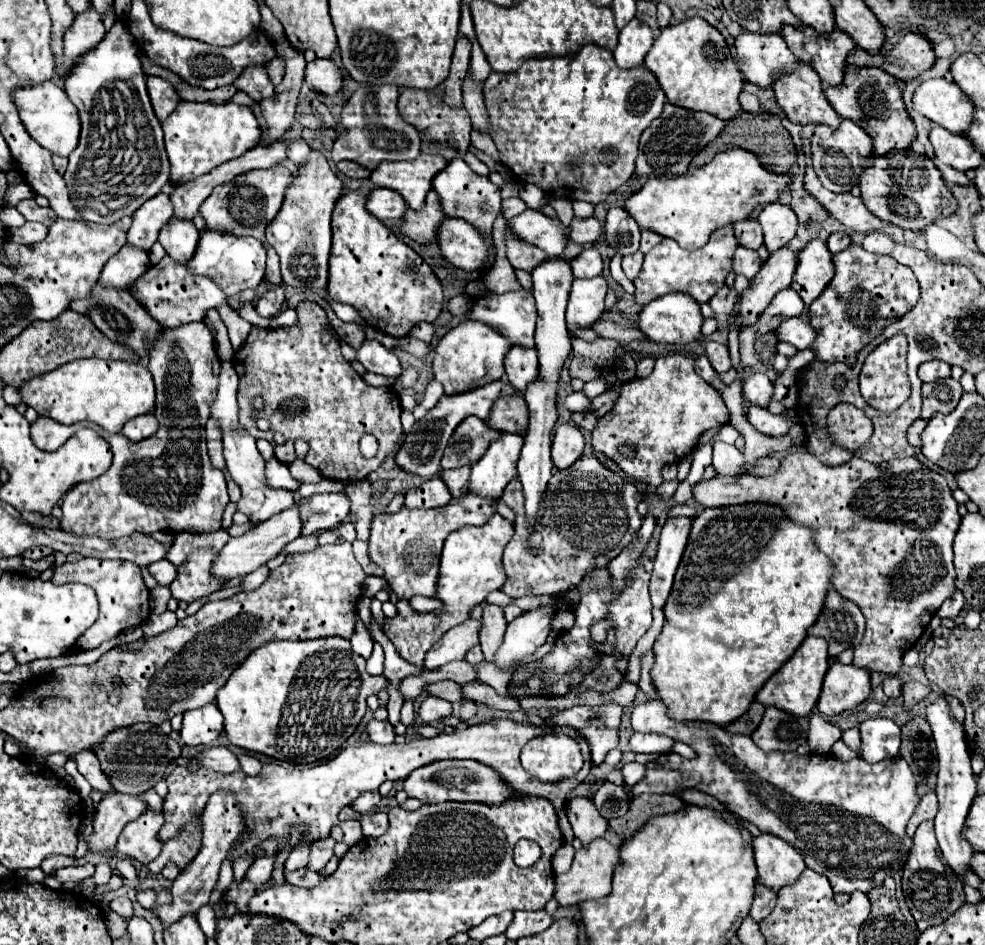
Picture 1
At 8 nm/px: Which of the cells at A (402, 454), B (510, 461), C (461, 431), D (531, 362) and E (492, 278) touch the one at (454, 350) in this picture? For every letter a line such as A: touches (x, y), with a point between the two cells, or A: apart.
A: touches (473, 387)
B: apart
C: apart
D: touches (503, 361)
E: apart

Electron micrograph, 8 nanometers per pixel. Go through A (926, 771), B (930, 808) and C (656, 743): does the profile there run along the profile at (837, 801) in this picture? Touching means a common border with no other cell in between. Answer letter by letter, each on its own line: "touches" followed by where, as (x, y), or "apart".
A: touches (913, 773)
B: touches (910, 818)
C: touches (656, 733)

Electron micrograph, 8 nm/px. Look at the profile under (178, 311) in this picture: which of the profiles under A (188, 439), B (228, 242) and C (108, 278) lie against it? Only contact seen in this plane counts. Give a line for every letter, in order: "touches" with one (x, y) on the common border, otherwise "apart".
A: touches (183, 325)
B: touches (207, 278)
C: touches (139, 277)

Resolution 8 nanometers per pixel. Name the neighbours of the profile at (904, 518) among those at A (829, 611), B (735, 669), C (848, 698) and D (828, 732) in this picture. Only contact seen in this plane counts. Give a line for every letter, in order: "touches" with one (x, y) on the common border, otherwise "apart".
A: touches (860, 611)
B: touches (790, 521)
C: touches (860, 667)
D: apart

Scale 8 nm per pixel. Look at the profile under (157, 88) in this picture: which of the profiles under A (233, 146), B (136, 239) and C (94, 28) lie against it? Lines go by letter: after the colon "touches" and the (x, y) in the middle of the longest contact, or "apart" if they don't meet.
A: touches (172, 112)
B: apart
C: apart

